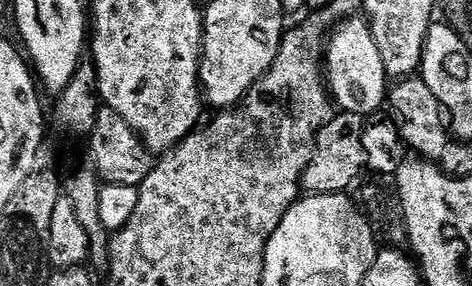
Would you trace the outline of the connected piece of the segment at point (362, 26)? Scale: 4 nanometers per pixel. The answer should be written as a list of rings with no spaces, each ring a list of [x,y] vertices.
[[[349,18],[339,25],[326,40],[326,87],[340,112],[355,112],[365,118],[372,118],[385,107],[390,96],[390,77],[382,66],[382,54],[374,43],[368,21],[364,18]]]

